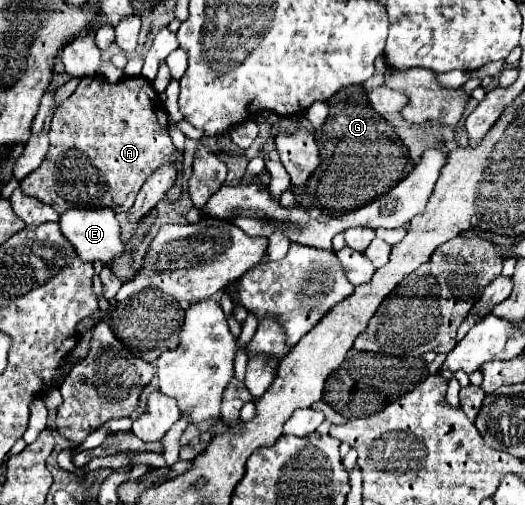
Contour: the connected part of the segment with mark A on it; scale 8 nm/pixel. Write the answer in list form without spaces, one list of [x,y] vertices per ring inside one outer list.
[[[142,76],[136,78],[122,78],[116,84],[110,84],[102,78],[82,78],[76,92],[56,108],[52,126],[50,126],[50,148],[34,172],[30,172],[22,182],[20,188],[26,196],[32,196],[44,204],[50,204],[58,214],[80,208],[80,210],[96,210],[100,206],[112,206],[116,214],[126,212],[154,170],[164,162],[174,162],[178,170],[178,178],[174,186],[164,194],[164,202],[178,202],[182,196],[182,162],[184,154],[172,144],[168,136],[168,114],[158,98],[158,92],[152,84]]]

